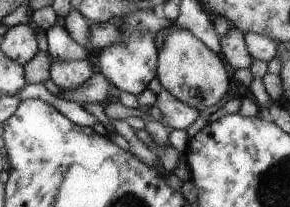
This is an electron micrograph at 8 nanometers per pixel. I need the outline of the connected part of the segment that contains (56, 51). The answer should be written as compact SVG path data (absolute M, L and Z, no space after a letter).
M57 22L46 33L50 44L50 54L55 60L84 60L89 57L89 50L83 48L81 44L77 44L71 34L69 28L62 23Z

